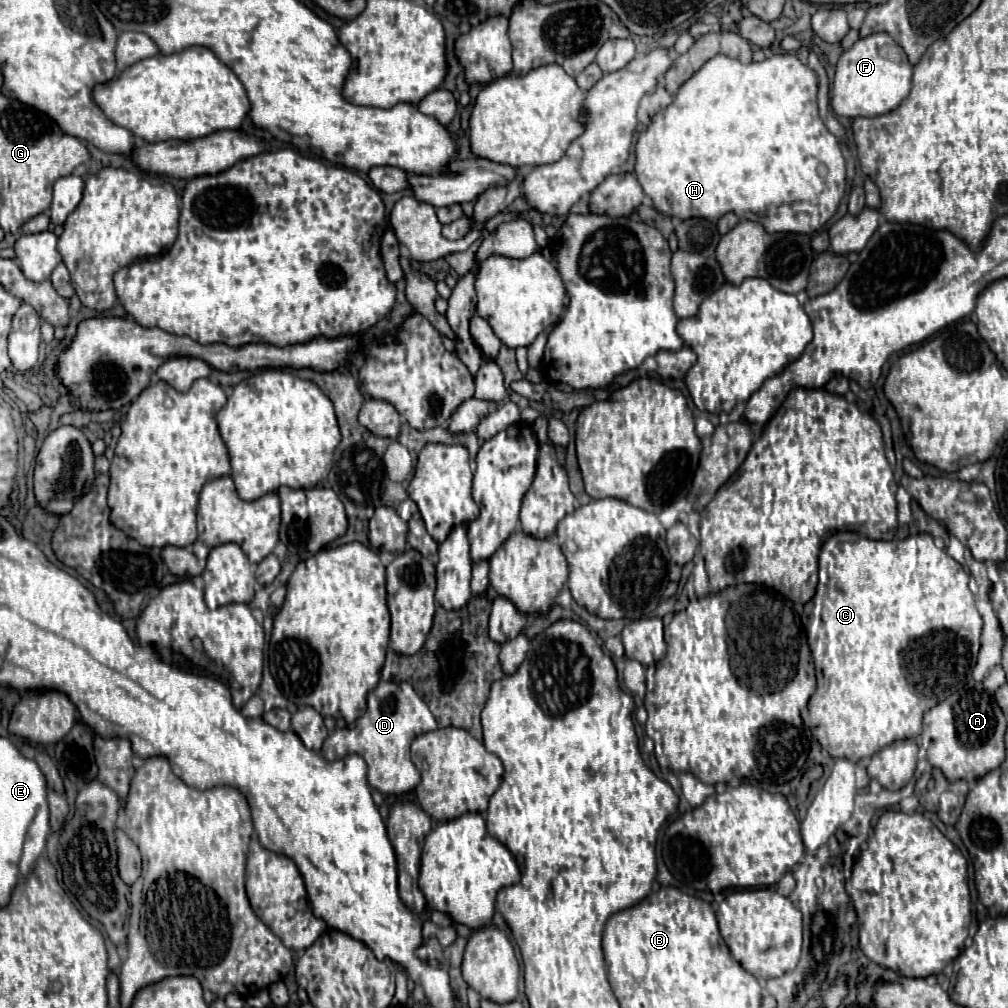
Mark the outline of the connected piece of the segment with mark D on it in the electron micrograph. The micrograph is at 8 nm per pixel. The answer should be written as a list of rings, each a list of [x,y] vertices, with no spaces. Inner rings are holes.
[[[380,682],[368,694],[368,710],[352,726],[336,730],[322,744],[320,754],[326,760],[344,758],[344,754],[360,754],[368,764],[368,784],[384,794],[404,794],[416,788],[420,772],[410,758],[412,740],[428,730],[436,730],[438,724],[428,710],[426,702],[414,692],[408,682]]]

